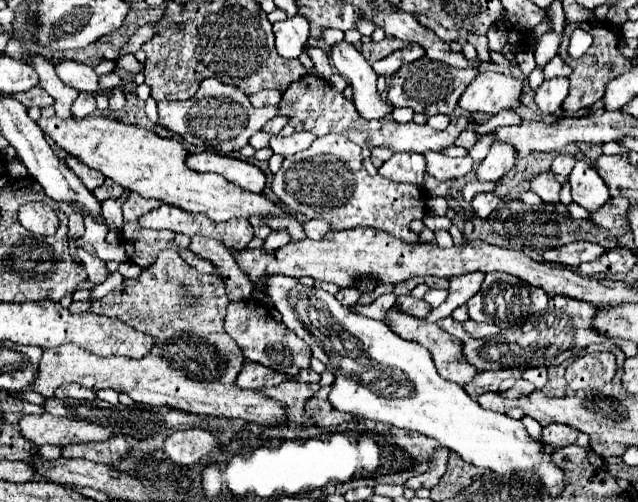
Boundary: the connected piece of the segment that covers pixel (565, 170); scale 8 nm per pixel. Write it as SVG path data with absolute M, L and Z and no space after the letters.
M556 154L556 158L552 160L552 172L554 174L562 174L562 176L568 176L572 172L572 166L574 166L576 158L574 154Z

